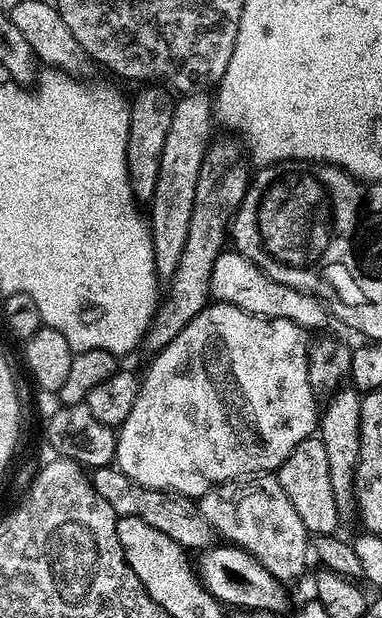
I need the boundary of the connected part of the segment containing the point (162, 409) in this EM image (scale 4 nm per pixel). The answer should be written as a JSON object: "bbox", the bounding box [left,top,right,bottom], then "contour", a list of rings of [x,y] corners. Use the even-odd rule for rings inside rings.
{"bbox":[117,302,319,501],"contour":[[[210,302],[181,330],[179,337],[171,341],[171,345],[152,356],[153,364],[146,369],[145,379],[143,375],[140,380],[135,405],[131,405],[127,421],[123,421],[117,431],[117,470],[139,485],[160,491],[175,491],[178,495],[187,495],[194,501],[200,500],[202,495],[207,494],[218,483],[276,472],[283,465],[283,461],[291,457],[291,449],[295,449],[299,441],[310,438],[319,427],[319,403],[307,381],[310,340],[305,339],[305,330],[300,323],[292,323],[286,319],[264,319],[262,315],[252,315],[230,303]]]}

